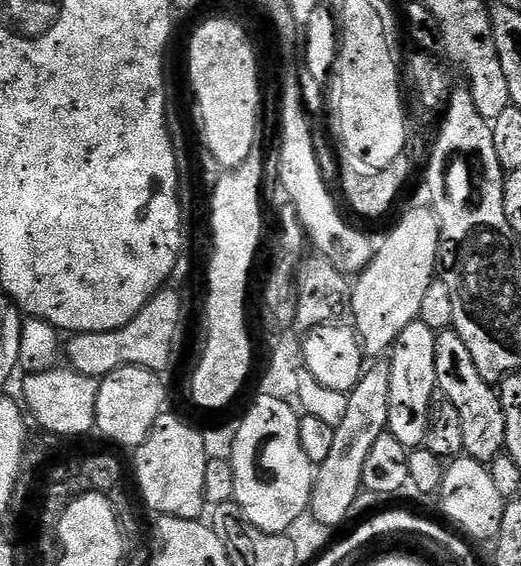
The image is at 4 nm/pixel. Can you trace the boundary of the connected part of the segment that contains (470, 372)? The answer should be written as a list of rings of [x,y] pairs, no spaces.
[[[449,328],[435,335],[435,362],[437,363],[438,392],[444,393],[457,407],[457,415],[461,415],[461,439],[463,453],[475,461],[490,463],[504,452],[505,411],[499,402],[499,393],[488,381],[481,379],[481,371],[477,371],[477,363],[473,363],[473,355],[469,355],[469,347],[461,340],[454,329]]]

